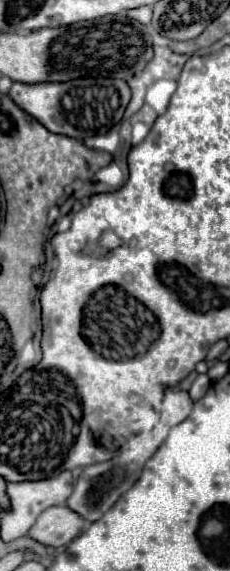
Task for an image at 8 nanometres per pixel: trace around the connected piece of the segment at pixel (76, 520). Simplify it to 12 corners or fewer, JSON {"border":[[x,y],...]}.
{"border":[[51,506],[29,536],[57,548],[77,538],[87,522],[71,508]]}

